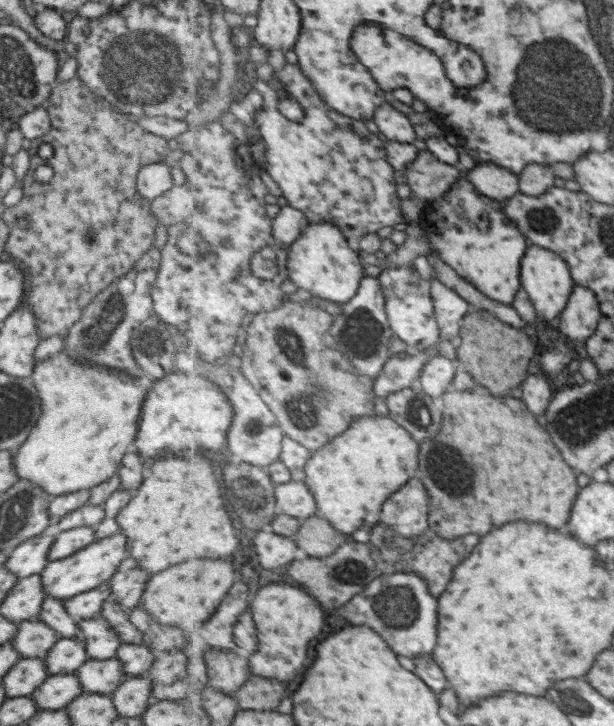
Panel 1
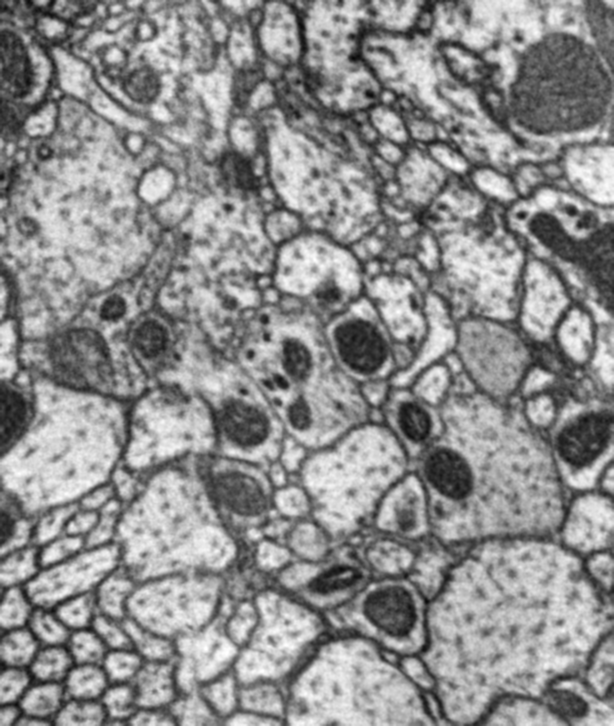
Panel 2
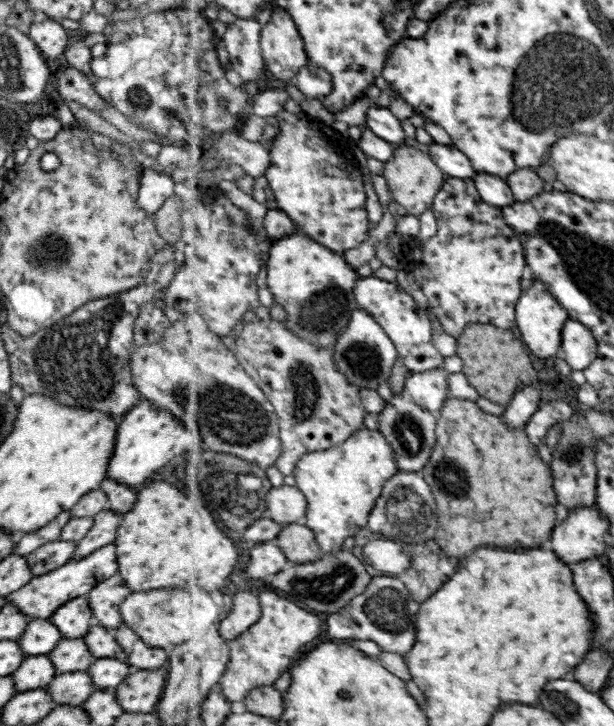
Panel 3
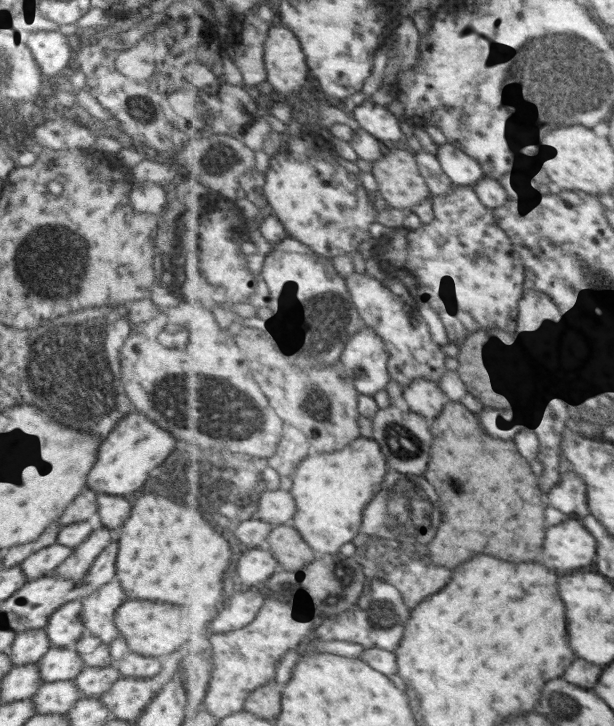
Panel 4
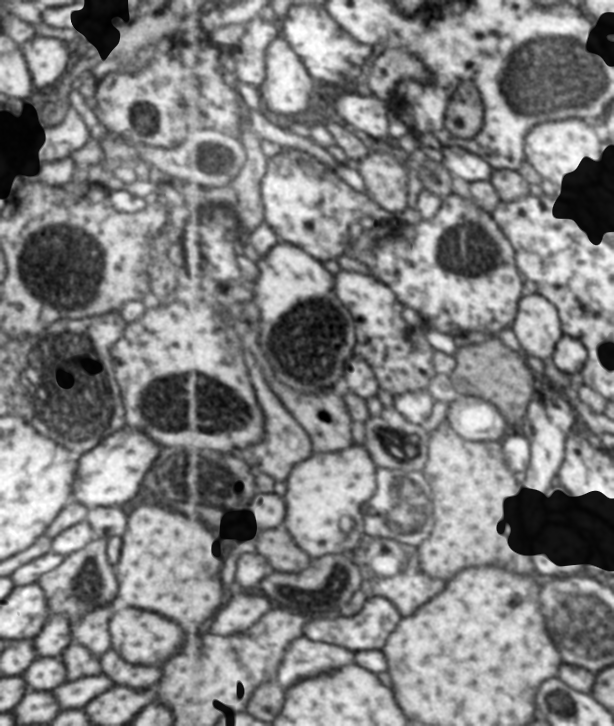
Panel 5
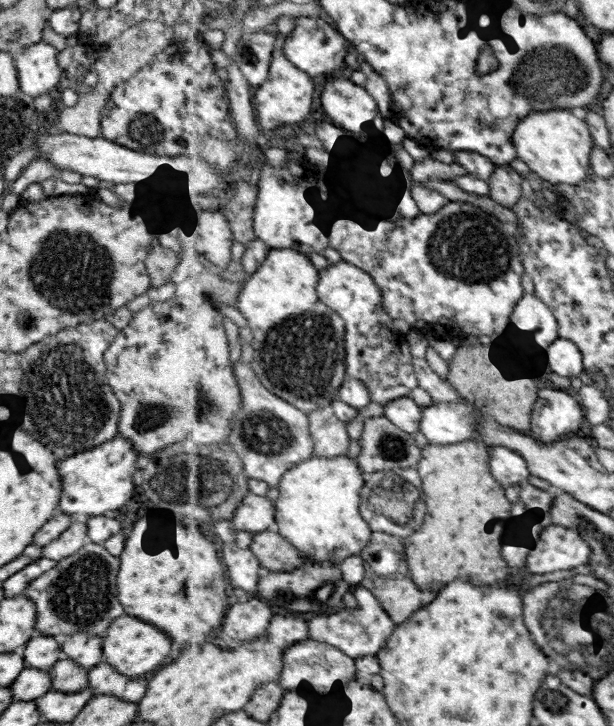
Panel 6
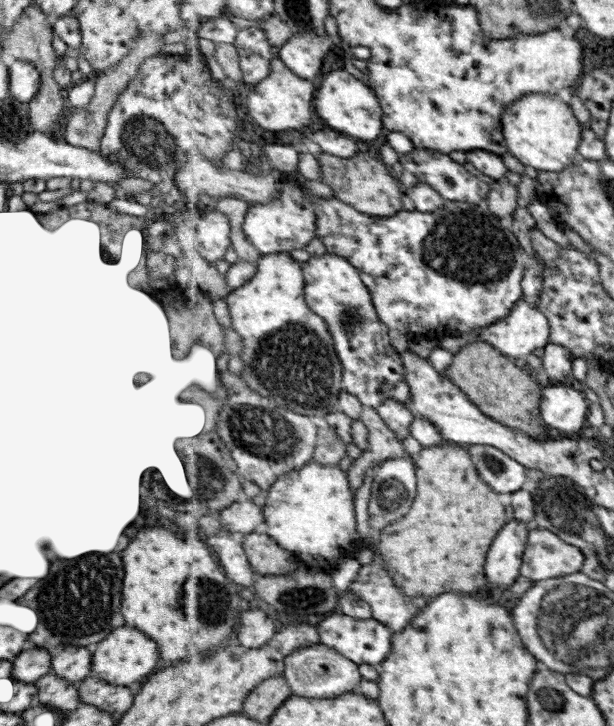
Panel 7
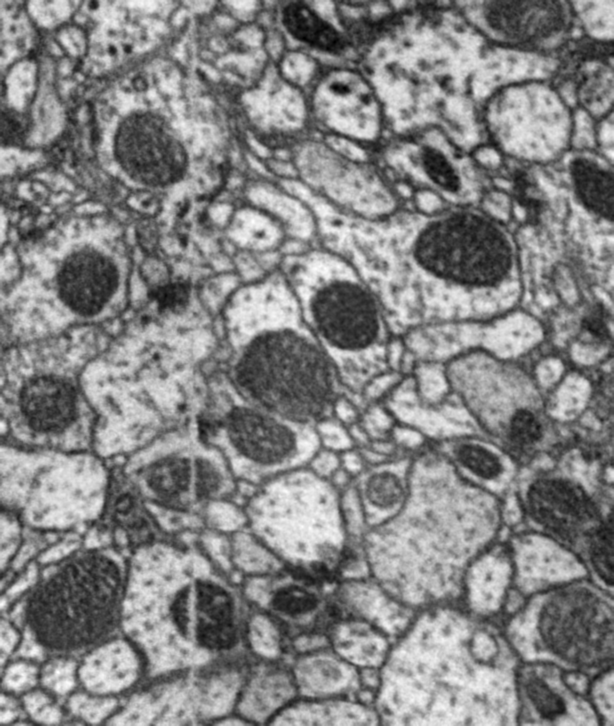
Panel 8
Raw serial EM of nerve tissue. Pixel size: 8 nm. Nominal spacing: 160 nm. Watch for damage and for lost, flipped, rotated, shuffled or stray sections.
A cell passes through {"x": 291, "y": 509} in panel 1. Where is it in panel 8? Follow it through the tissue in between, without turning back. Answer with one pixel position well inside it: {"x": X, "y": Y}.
{"x": 224, "y": 516}

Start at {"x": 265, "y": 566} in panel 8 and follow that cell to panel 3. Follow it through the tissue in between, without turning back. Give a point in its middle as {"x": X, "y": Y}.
{"x": 299, "y": 541}

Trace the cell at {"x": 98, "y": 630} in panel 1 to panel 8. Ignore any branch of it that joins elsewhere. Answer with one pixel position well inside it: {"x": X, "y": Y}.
{"x": 2, "y": 709}

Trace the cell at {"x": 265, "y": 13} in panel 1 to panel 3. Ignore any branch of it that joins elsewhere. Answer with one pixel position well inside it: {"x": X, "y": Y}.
{"x": 284, "y": 51}

